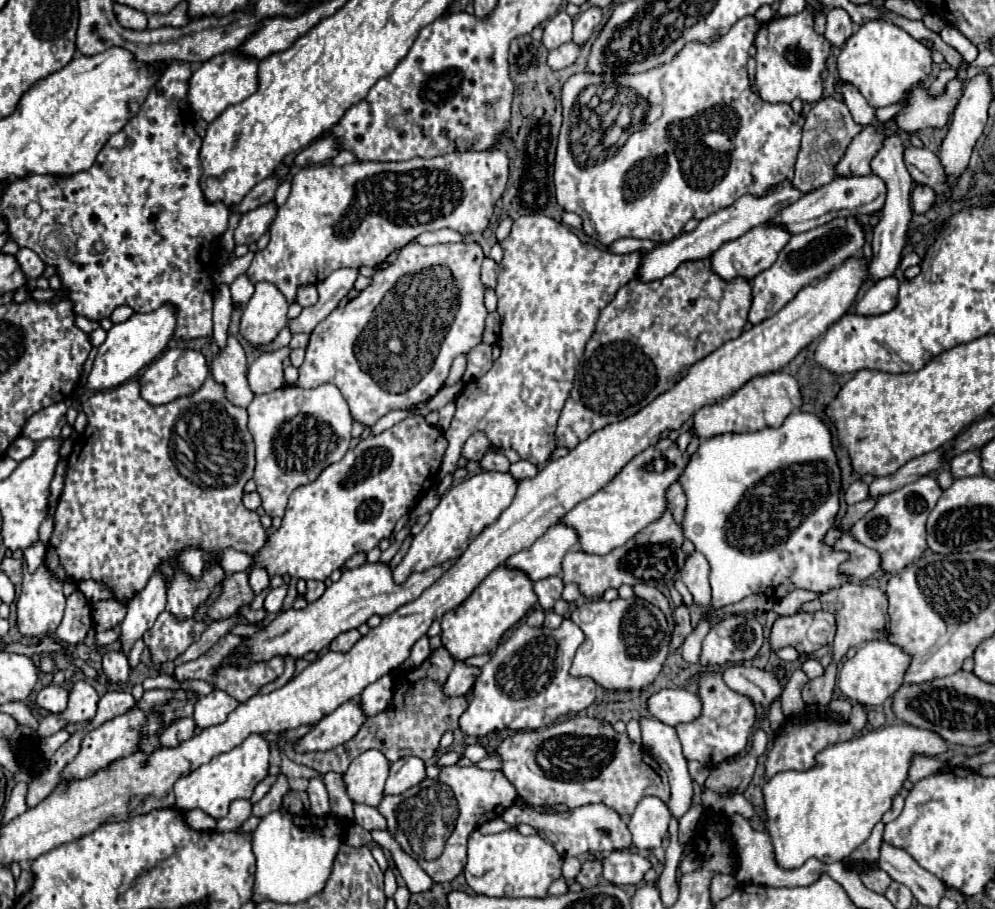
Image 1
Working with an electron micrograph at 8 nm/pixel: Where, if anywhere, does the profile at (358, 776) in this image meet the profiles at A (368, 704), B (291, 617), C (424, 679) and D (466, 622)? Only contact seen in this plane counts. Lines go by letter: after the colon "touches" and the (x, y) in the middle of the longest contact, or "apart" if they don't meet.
A: apart
B: apart
C: touches (367, 750)
D: apart

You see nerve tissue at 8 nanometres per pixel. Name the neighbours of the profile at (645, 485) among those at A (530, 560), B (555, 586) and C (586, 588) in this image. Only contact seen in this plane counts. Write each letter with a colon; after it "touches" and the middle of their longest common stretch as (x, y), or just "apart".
A: touches (572, 529)
B: apart
C: touches (623, 543)

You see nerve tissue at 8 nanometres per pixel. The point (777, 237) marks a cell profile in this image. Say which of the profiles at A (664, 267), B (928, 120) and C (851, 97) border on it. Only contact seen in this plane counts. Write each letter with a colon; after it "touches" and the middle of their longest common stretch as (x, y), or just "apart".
A: touches (741, 235)
B: apart
C: apart

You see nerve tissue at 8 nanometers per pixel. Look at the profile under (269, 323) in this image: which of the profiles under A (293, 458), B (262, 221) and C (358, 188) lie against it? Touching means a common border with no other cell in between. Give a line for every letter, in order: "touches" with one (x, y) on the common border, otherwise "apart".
A: apart
B: apart
C: touches (275, 286)

